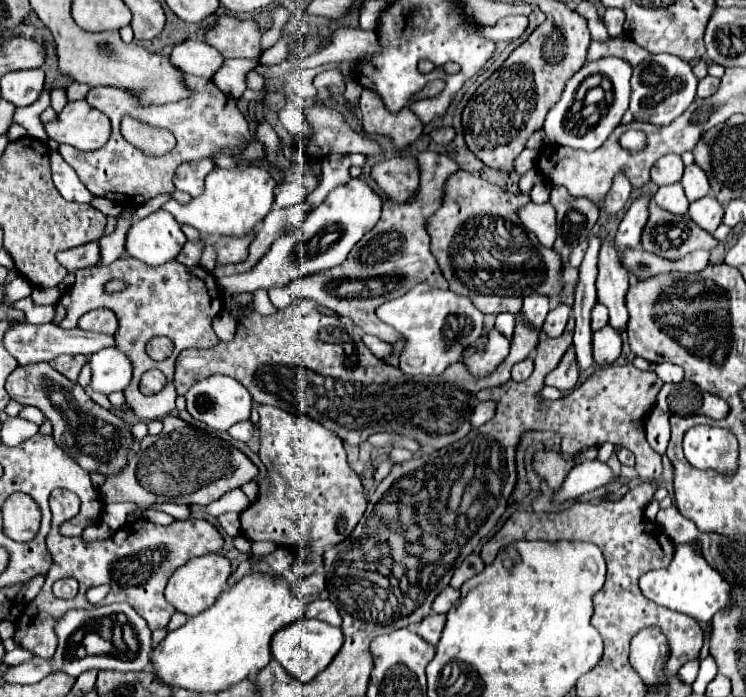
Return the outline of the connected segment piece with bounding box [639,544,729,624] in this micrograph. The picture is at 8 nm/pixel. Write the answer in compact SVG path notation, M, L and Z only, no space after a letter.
M681 544L675 550L675 556L667 568L645 572L639 578L639 588L645 598L653 600L659 606L665 606L675 612L689 614L699 622L709 622L715 612L729 604L729 584L721 578L717 570L713 570L703 554L699 554L691 544Z

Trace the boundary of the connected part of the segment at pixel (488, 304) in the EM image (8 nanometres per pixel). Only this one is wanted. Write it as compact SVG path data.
M475 296L473 304L483 312L483 314L501 314L501 312L511 312L519 314L523 300L519 296Z

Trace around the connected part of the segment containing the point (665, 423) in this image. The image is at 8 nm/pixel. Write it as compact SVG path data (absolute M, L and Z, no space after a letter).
M655 406L645 418L645 430L651 448L659 454L665 454L669 442L669 414Z

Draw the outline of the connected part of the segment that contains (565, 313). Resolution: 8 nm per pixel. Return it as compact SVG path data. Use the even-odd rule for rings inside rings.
M557 306L557 308L553 308L549 314L547 314L547 318L545 318L545 322L543 322L543 332L549 336L549 338L557 338L557 336L561 336L563 334L563 330L565 330L565 324L567 324L567 318L569 318L569 306Z

